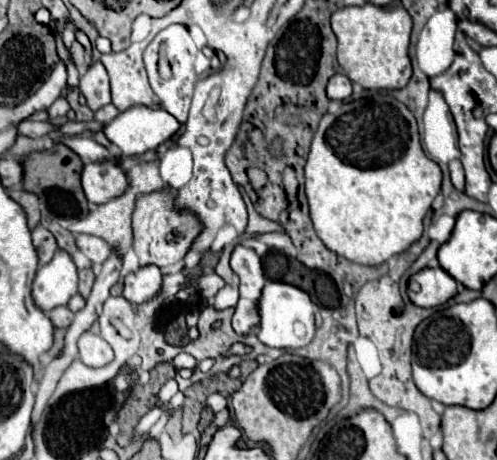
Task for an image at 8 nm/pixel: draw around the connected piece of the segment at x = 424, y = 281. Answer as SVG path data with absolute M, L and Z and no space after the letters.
M441 267L421 269L409 277L407 295L419 307L437 307L457 293L455 279Z

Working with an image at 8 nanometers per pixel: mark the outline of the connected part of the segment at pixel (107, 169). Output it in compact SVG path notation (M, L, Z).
M89 163L81 175L83 193L89 203L107 203L127 187L127 177L117 163Z

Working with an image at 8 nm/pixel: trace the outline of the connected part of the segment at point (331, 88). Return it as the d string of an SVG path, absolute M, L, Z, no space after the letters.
M341 73L333 75L327 85L327 95L329 95L329 99L339 99L339 101L347 99L351 95L351 79Z

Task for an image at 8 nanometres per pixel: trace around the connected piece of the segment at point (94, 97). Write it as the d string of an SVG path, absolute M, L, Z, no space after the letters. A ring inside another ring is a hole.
M95 61L87 67L87 71L79 79L79 91L85 95L87 105L97 111L105 103L111 103L109 95L109 75L101 61Z

